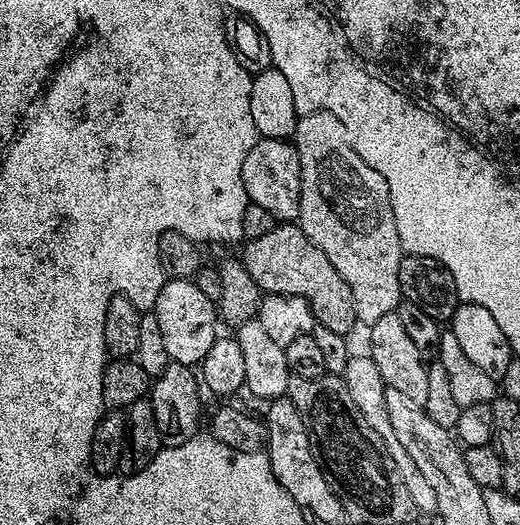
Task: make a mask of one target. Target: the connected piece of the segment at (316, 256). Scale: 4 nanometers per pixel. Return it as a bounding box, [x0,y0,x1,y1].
[242,223,357,336]

